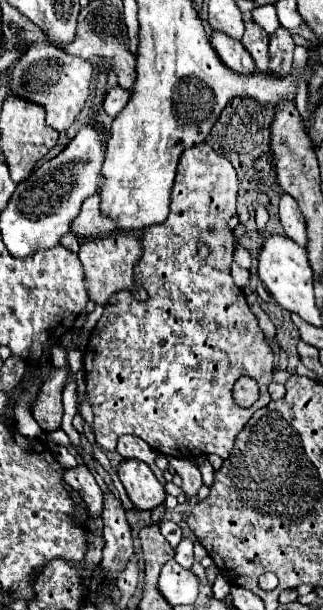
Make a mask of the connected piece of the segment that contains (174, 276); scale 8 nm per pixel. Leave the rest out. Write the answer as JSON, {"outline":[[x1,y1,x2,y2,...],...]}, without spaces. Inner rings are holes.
{"outline":[[206,142,182,152,172,188,170,214,164,224,144,230,142,258,134,266,134,282,144,286,150,298,136,302,130,290,114,292,84,350,86,396,94,412,94,434,100,448,116,450,118,438,132,434,166,456,196,458,216,454,226,460,234,448,236,434,258,408,270,402,266,388,274,372,272,348,256,316,250,312,244,292,230,276,234,240,228,220,236,212,236,196,236,170,224,156,216,154],[200,244,208,246,208,258,198,254],[240,376,254,378,260,388,260,398,250,408,240,408,232,398,232,386]]}

